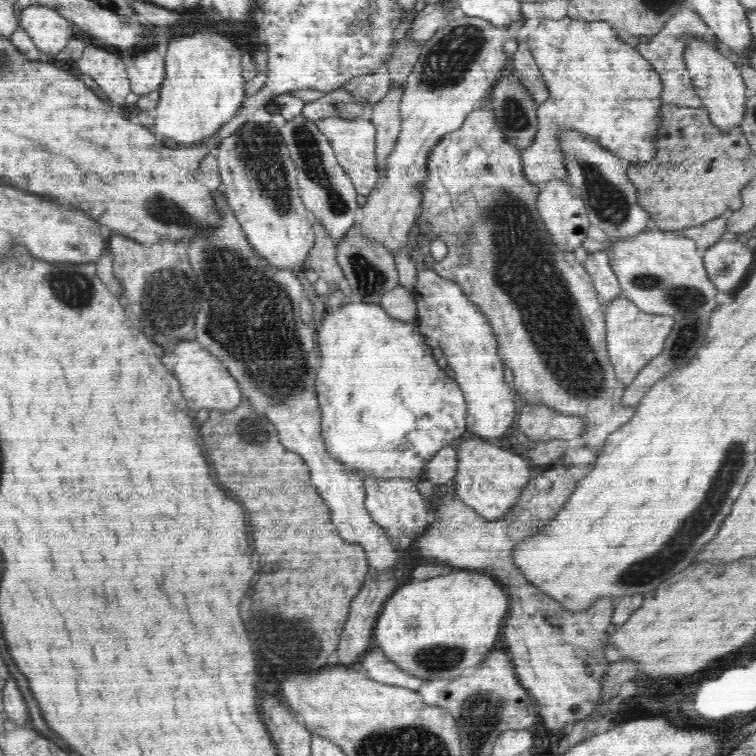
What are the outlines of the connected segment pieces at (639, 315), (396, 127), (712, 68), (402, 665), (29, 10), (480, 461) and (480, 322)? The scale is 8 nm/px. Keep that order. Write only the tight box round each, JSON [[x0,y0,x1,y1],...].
[[605,296,675,386],[370,85,404,174],[681,33,749,130],[376,569,510,681],[18,4,76,56],[452,438,530,521],[412,269,516,438]]

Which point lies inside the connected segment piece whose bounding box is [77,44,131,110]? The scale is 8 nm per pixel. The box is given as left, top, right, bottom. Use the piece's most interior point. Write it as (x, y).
(108, 71)

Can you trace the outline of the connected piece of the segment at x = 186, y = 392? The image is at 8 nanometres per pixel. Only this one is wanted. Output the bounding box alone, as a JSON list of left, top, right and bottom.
[174,341,244,414]

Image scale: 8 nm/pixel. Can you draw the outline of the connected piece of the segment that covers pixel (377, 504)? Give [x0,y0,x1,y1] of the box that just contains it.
[364,480,428,542]

